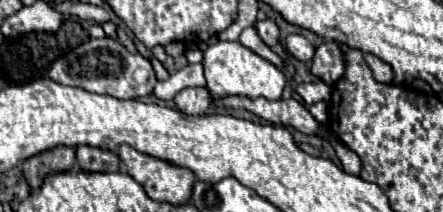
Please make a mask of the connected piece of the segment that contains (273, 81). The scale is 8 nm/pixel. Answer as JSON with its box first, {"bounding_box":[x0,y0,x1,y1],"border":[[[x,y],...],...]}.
{"bounding_box":[204,41,286,101],"border":[[[218,41],[216,45],[204,51],[204,77],[208,81],[206,87],[214,99],[236,95],[236,97],[248,97],[248,99],[264,97],[268,101],[276,101],[282,97],[282,91],[286,85],[286,77],[278,67],[258,57],[254,51],[246,49],[238,41]]]}

